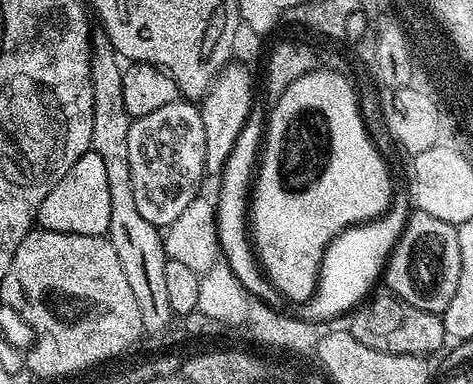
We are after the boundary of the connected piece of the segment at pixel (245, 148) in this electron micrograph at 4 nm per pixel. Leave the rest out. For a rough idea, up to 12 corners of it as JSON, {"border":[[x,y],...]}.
{"border":[[256,102],[219,177],[221,255],[253,299],[284,299],[248,237],[266,108]]}

